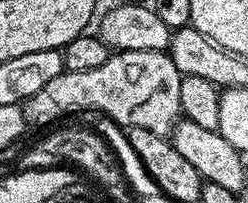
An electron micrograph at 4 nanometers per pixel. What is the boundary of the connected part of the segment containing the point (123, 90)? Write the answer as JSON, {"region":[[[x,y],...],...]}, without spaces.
{"region":[[[119,50],[111,53],[100,68],[91,68],[88,72],[66,70],[56,76],[56,80],[44,84],[36,96],[25,102],[25,119],[31,127],[46,126],[77,110],[99,110],[99,115],[111,118],[123,128],[148,128],[148,132],[156,132],[156,136],[165,138],[173,135],[174,127],[183,117],[180,102],[182,76],[167,51]]]}

